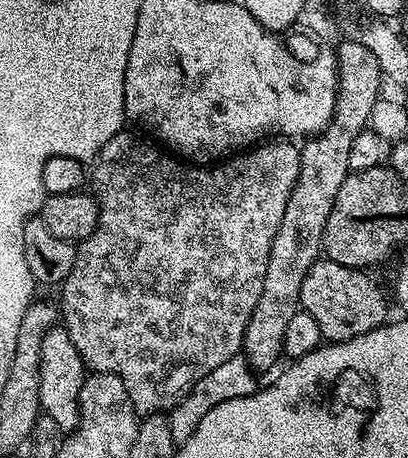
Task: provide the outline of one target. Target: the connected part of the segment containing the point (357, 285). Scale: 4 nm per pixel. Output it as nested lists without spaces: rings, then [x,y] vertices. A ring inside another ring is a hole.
[[[324,256],[303,276],[300,309],[311,314],[319,324],[319,332],[326,343],[346,342],[355,336],[363,336],[375,328],[386,325],[390,317],[385,307],[385,294],[364,269],[356,270]],[[386,317],[386,318],[385,318]]]

